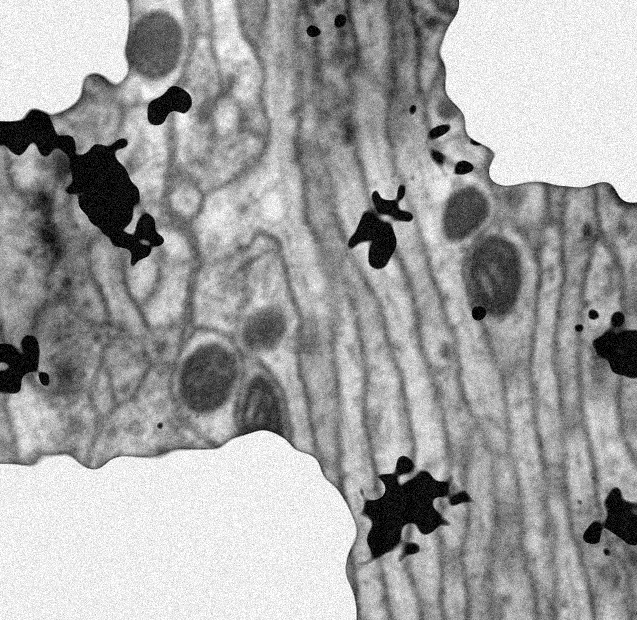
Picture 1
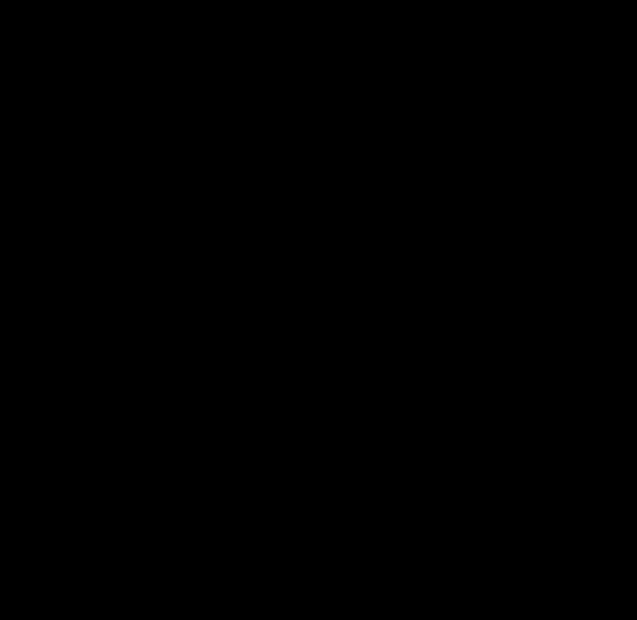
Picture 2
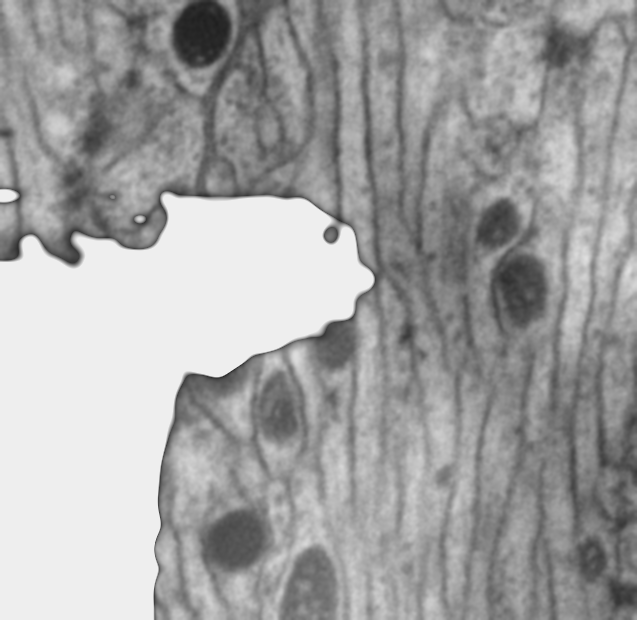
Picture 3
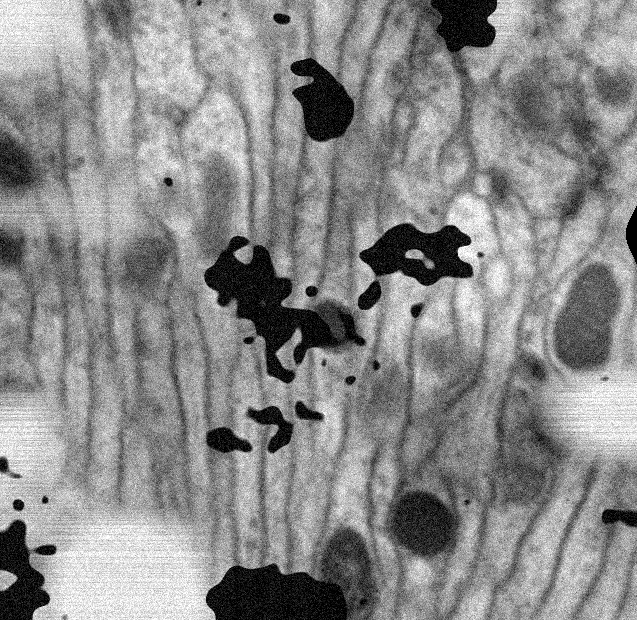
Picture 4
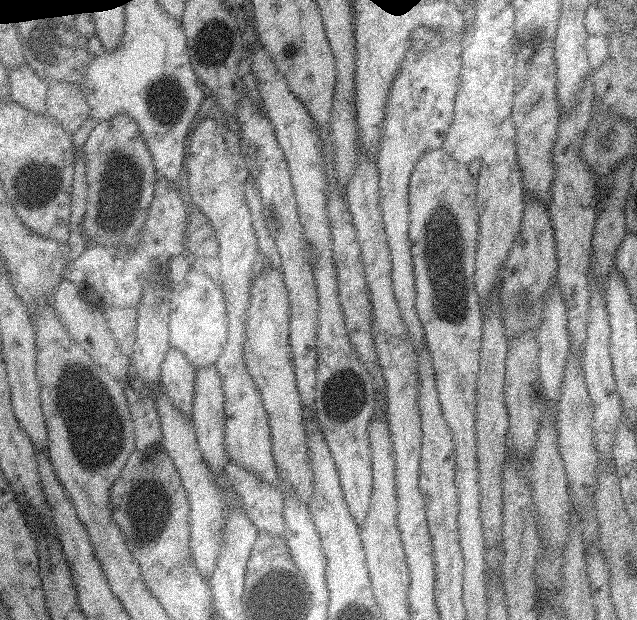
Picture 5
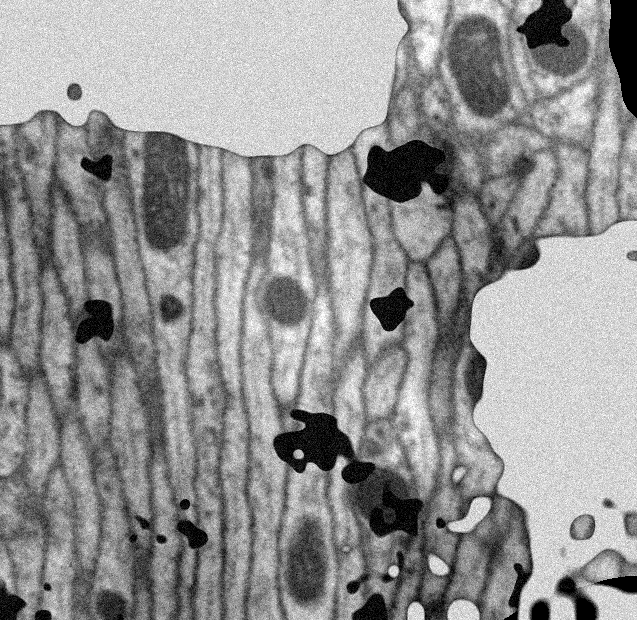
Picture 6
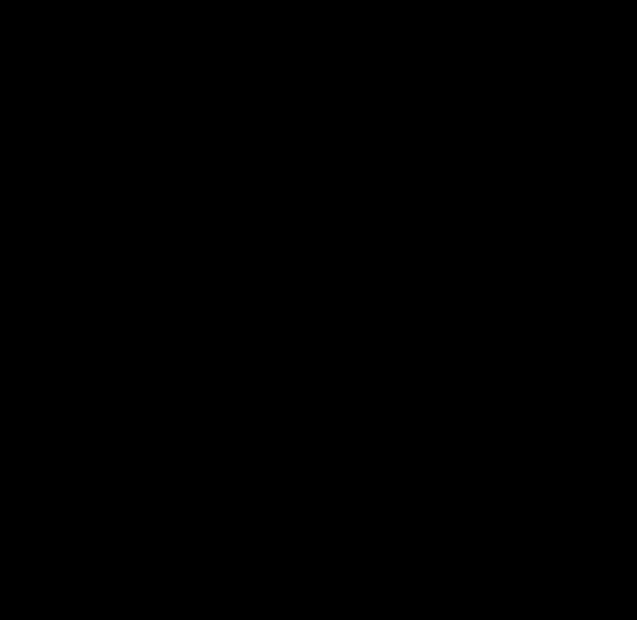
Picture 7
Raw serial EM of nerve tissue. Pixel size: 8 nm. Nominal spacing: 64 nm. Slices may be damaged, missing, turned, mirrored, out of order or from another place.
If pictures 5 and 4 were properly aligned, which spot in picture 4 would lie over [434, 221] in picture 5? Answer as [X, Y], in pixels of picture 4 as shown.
[224, 163]

